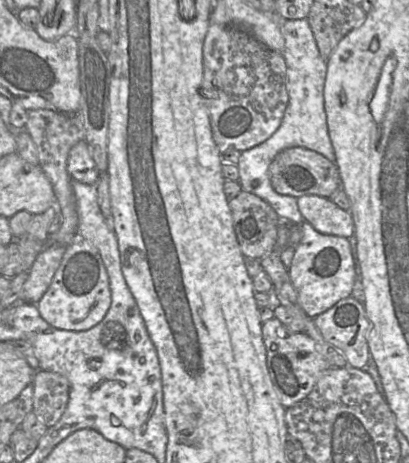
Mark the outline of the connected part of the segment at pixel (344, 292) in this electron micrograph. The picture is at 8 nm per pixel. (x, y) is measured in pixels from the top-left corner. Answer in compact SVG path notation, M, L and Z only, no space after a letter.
M306 221L301 224L301 228L302 240L295 248L288 275L299 305L309 318L314 319L338 301L351 297L356 281L355 264L349 239L321 234Z

